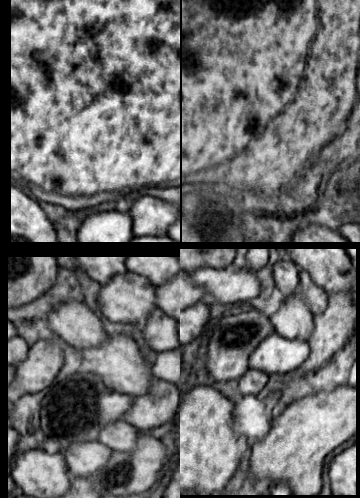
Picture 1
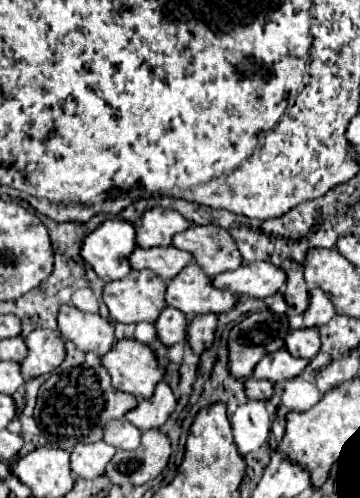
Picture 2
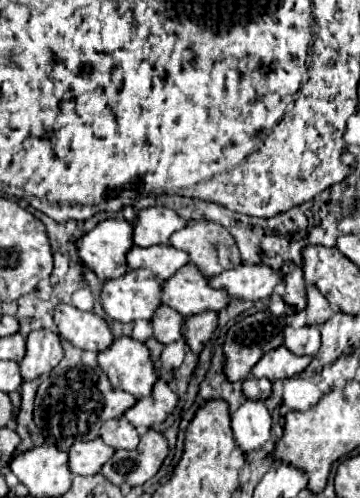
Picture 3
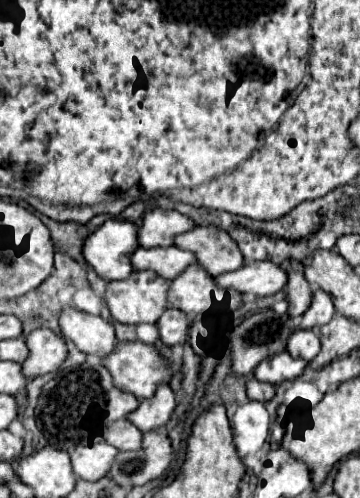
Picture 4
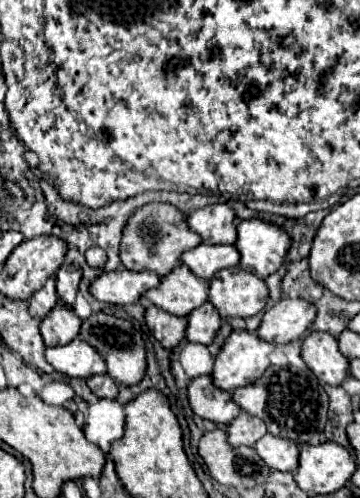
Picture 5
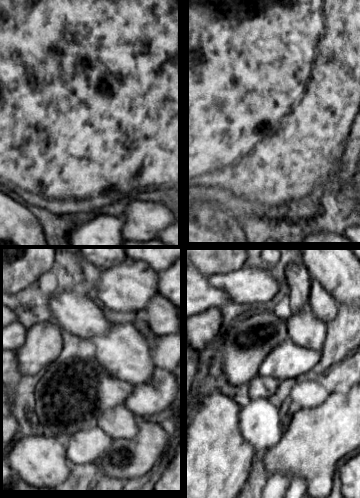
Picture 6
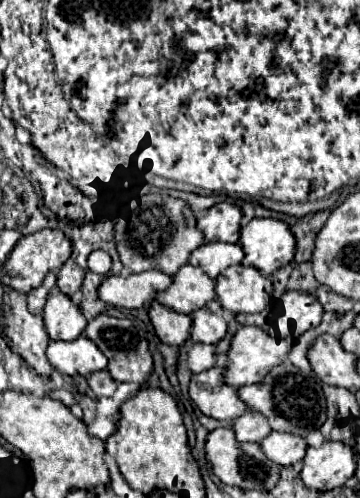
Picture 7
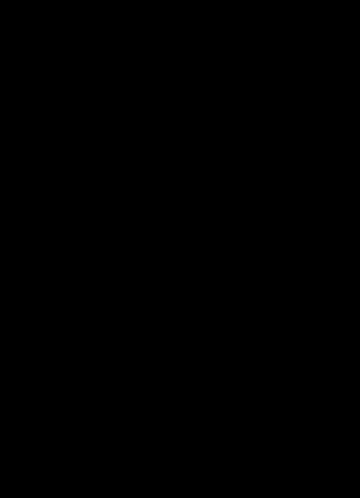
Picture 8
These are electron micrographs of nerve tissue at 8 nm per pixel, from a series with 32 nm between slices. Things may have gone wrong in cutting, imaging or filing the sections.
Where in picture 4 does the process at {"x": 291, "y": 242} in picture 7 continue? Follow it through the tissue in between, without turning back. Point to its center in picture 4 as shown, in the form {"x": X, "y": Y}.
{"x": 109, "y": 252}

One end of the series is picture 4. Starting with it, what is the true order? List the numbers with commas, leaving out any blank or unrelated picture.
4, 2, 3, 6, 5, 1, 7

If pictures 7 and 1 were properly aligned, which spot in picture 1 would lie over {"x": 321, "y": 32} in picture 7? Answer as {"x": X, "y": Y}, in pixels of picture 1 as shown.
{"x": 48, "y": 25}

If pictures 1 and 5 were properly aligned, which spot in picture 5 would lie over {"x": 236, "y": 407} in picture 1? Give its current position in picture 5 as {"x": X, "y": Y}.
{"x": 119, "y": 410}

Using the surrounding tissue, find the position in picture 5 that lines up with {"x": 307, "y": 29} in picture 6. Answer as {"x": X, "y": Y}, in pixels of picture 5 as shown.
{"x": 60, "y": 36}

